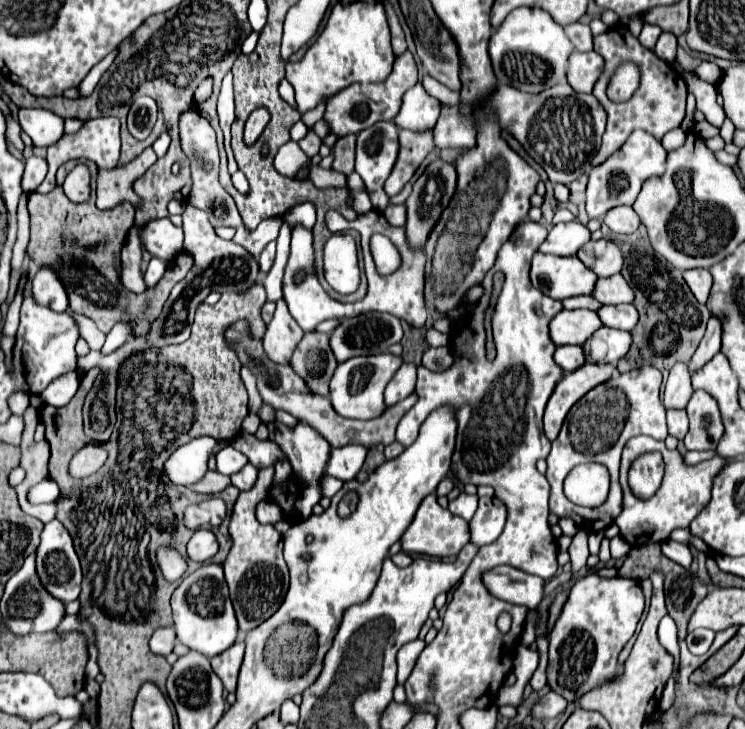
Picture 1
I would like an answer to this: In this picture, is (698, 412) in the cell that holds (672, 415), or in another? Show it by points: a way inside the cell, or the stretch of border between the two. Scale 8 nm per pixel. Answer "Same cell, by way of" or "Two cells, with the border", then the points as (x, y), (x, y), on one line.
Two cells, with the border (683, 440), (685, 439), (685, 436), (687, 435), (690, 426), (686, 409)

